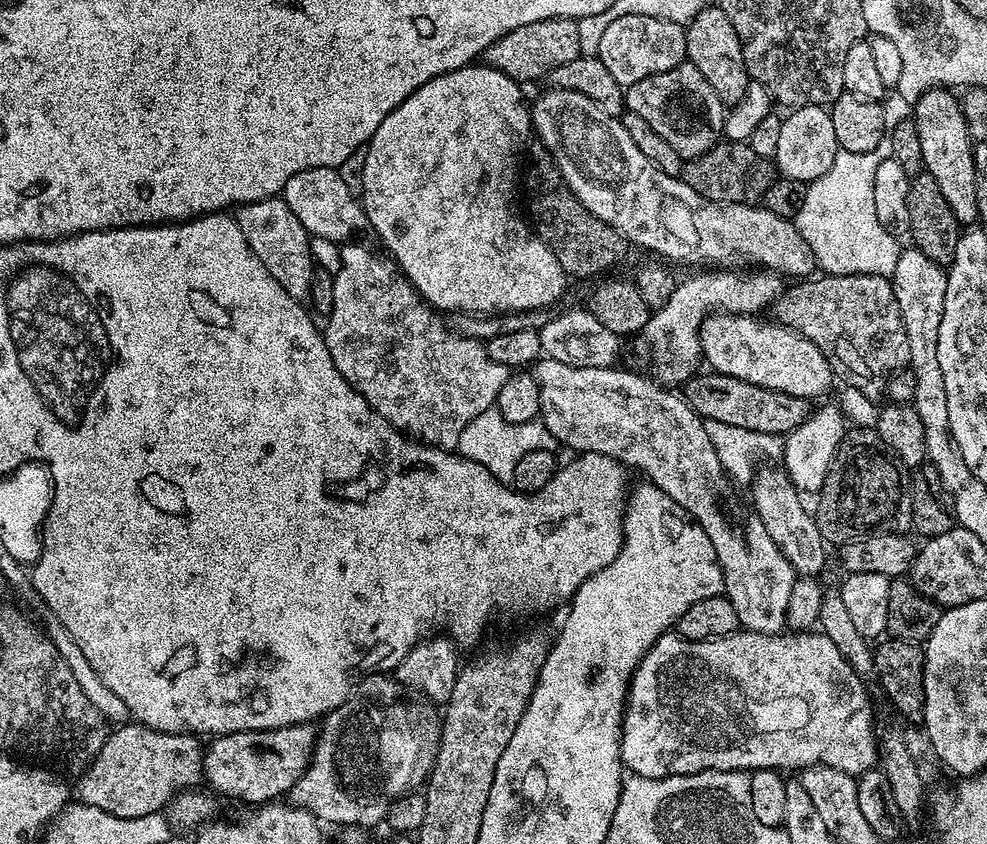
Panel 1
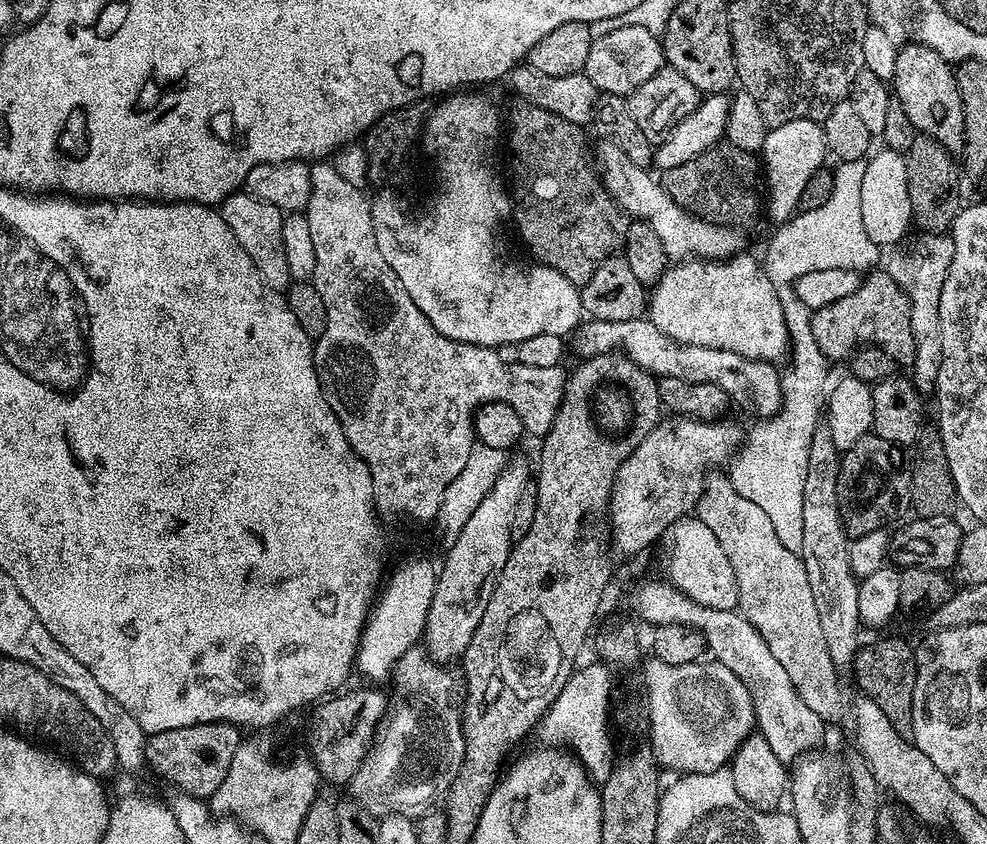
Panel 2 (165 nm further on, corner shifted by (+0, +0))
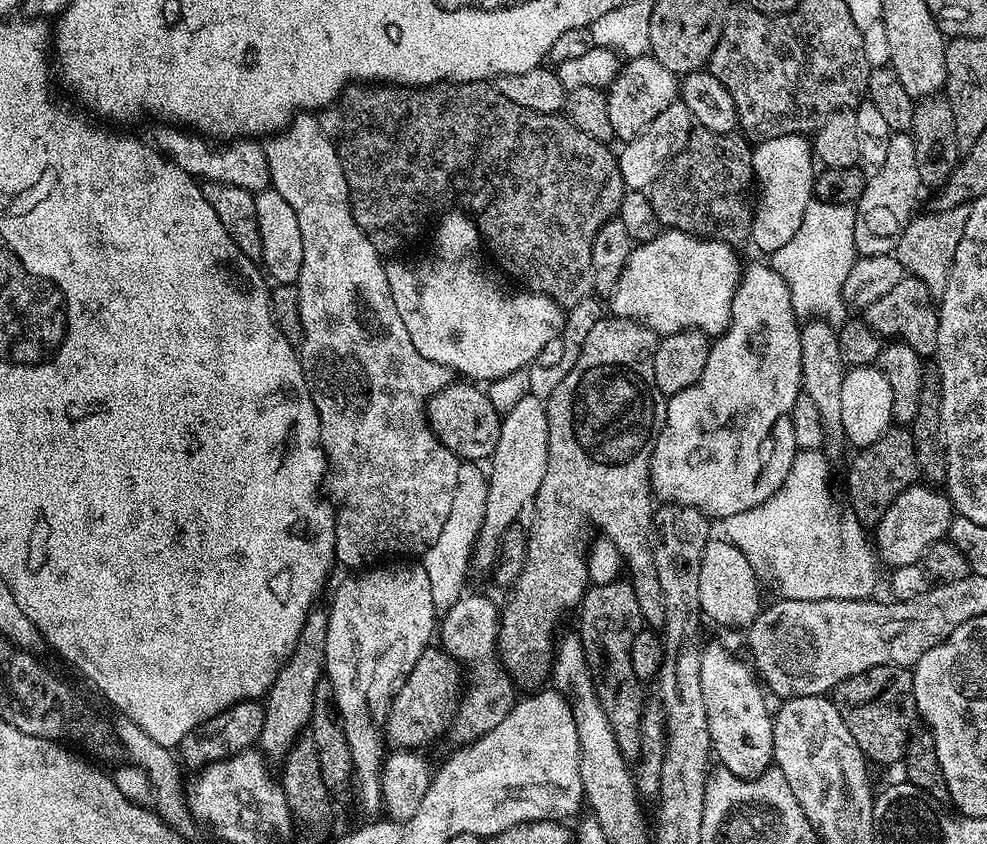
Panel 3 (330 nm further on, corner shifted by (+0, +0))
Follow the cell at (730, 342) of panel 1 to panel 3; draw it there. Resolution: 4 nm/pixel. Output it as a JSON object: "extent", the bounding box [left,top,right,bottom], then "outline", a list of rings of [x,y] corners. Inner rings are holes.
{"extent":[607,230,742,338],"outline":[[[673,230],[661,231],[652,240],[645,240],[633,247],[630,258],[622,270],[622,278],[607,297],[611,315],[625,316],[652,328],[661,337],[681,332],[684,328],[696,328],[710,338],[721,335],[732,320],[732,303],[736,287],[740,285],[742,263],[736,257],[737,249],[722,241],[700,239],[689,233]]]}

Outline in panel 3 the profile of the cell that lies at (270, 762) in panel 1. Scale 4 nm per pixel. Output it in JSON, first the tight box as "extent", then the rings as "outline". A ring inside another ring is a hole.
{"extent":[384,646,462,750],"outline":[[[429,646],[418,658],[414,670],[406,678],[406,682],[398,690],[398,694],[392,699],[392,711],[388,714],[388,722],[384,726],[384,734],[387,743],[396,750],[420,750],[423,744],[430,744],[440,735],[447,733],[452,727],[452,719],[456,716],[456,708],[460,704],[462,695],[462,680],[460,684],[460,672],[462,676],[461,661],[456,660],[449,652],[439,646]]]}

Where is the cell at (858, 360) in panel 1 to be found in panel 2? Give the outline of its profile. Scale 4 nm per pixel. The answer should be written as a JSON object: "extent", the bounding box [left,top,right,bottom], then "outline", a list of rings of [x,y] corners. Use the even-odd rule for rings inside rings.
{"extent":[811,270,914,366],"outline":[[[872,270],[861,279],[858,290],[830,306],[822,306],[811,313],[814,342],[829,361],[851,357],[857,348],[877,344],[897,365],[911,366],[914,362],[914,333],[910,331],[910,302],[906,294],[890,278],[886,270]]]}

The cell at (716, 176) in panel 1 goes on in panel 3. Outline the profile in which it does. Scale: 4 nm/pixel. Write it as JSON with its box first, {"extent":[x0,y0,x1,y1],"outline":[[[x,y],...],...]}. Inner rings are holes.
{"extent":[648,126,754,248],"outline":[[[698,126],[693,129],[690,138],[687,140],[687,145],[668,164],[668,168],[652,184],[648,193],[651,198],[651,205],[654,206],[654,212],[657,214],[659,222],[663,227],[677,232],[689,233],[691,236],[697,236],[700,239],[718,240],[732,247],[742,248],[742,245],[747,245],[751,241],[752,236],[754,208],[753,205],[750,206],[750,192],[752,190],[753,193],[754,181],[752,148],[749,141],[743,135],[737,133],[718,134],[716,131],[706,130]]]}

